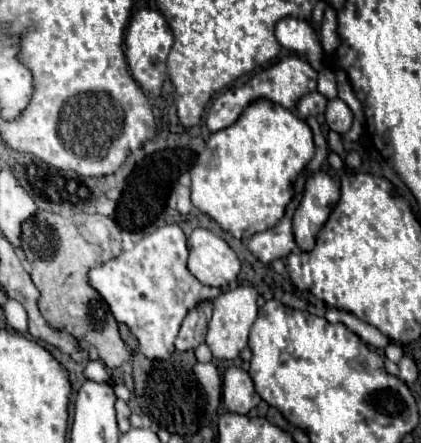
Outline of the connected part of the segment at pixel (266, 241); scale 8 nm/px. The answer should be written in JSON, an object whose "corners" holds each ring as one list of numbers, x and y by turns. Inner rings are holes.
{"corners":[[303,190,291,200,287,206,285,217,275,227,255,233,253,237,247,239,247,249,261,263,271,263,273,259,285,259,289,253,297,251,297,245,293,239,292,218,302,196]]}

